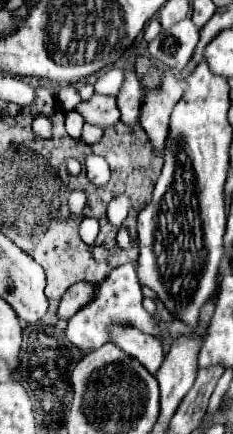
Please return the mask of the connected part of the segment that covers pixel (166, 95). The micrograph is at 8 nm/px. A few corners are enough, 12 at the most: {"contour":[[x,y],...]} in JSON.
{"contour":[[167,73],[163,89],[145,95],[139,125],[159,153],[169,115],[183,93]]}

